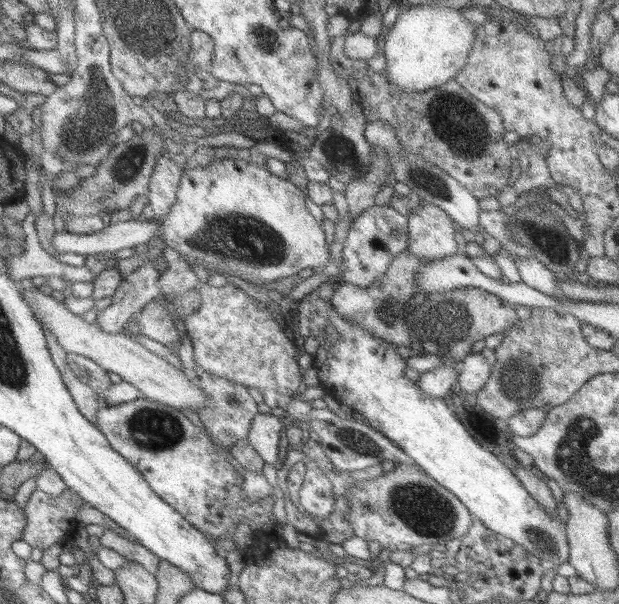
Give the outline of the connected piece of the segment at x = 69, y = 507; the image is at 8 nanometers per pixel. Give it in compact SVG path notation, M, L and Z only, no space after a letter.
M67 489L54 499L41 491L34 490L27 497L27 503L22 509L25 525L20 540L29 545L30 548L37 548L43 552L47 547L57 543L58 537L65 537L63 534L77 527L75 515L81 504L82 500Z

